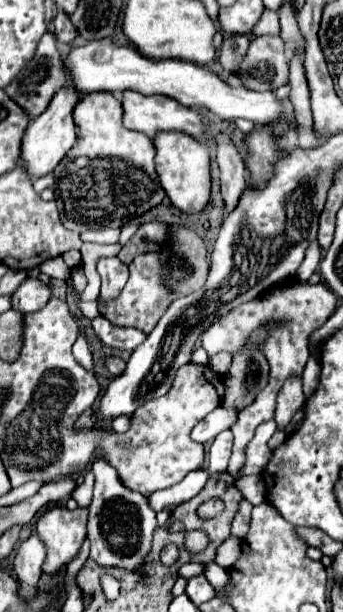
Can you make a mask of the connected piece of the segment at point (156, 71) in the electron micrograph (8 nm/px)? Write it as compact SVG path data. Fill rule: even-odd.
M111 37L97 39L83 47L73 49L65 59L65 67L69 69L69 75L81 93L93 93L93 91L119 93L119 91L131 89L143 95L159 93L159 95L175 97L183 105L209 109L213 115L221 119L243 117L253 123L271 123L271 121L283 119L283 105L269 91L259 93L259 91L243 89L243 85L225 83L221 81L221 77L217 77L209 69L189 61L175 61L175 59L155 61L155 59L143 57L133 47L115 45Z

